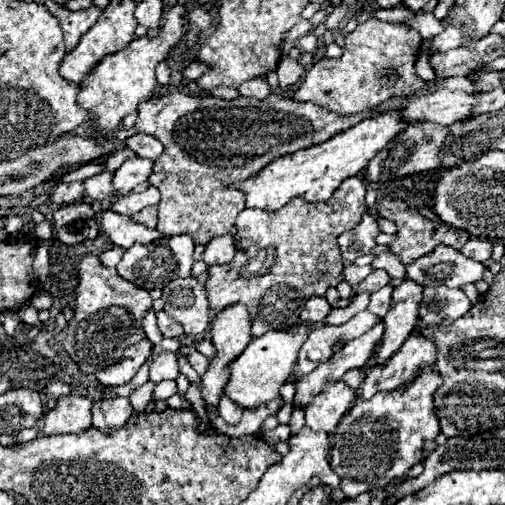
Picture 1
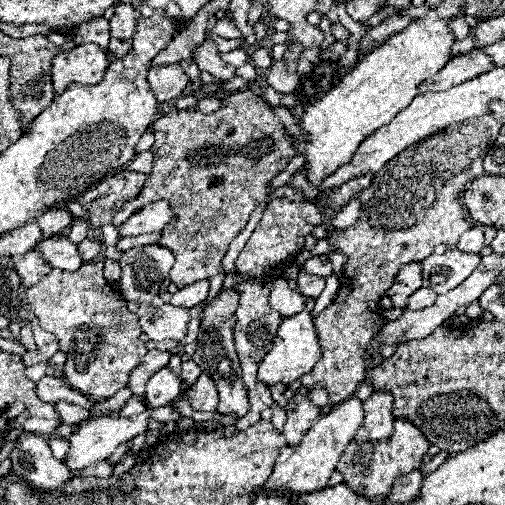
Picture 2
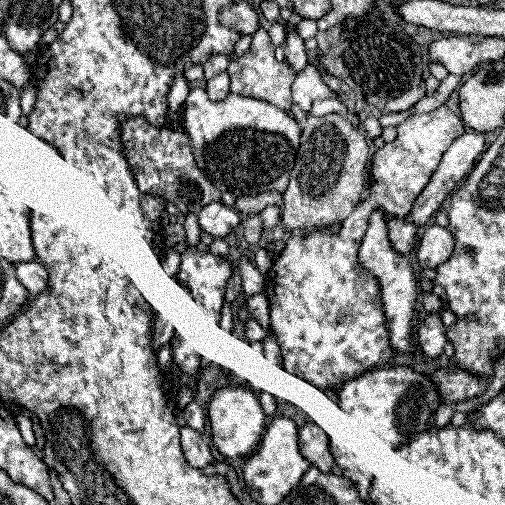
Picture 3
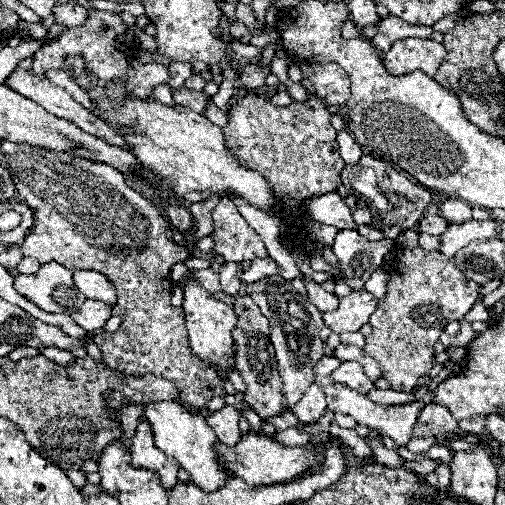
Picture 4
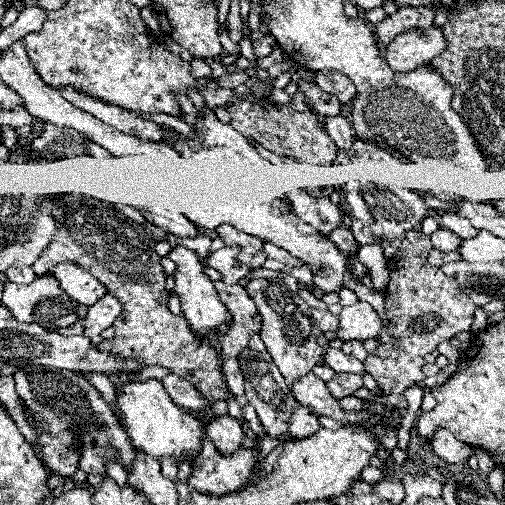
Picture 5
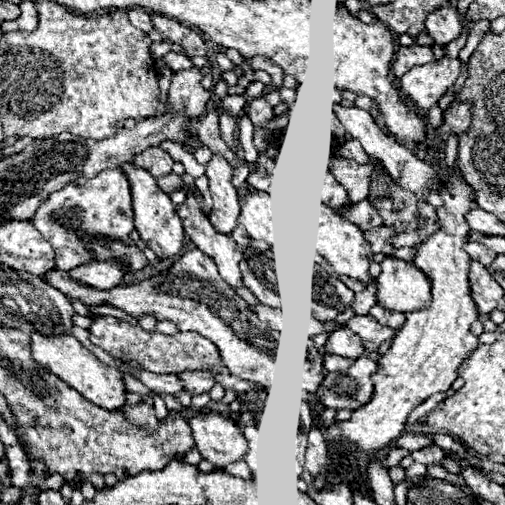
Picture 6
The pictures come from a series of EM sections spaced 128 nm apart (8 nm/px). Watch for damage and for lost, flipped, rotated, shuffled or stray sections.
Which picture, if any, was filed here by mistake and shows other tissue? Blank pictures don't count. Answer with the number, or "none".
3

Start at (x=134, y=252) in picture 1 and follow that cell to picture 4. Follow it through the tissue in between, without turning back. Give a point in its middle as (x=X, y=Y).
(x=359, y=259)

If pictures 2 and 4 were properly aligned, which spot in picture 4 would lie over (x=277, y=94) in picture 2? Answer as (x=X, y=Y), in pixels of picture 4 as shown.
(x=216, y=100)

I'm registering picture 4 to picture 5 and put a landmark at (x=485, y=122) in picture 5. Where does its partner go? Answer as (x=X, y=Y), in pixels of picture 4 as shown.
(x=485, y=137)

